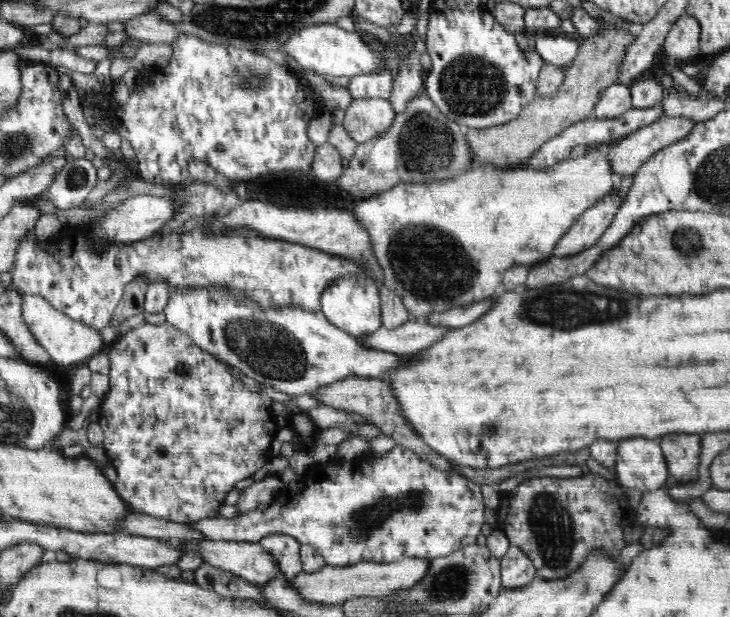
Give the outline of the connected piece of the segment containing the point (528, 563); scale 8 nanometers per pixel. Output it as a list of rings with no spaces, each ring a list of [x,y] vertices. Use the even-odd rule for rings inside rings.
[[[511,545],[507,554],[500,559],[501,581],[504,587],[518,589],[537,578],[536,567],[521,548]]]

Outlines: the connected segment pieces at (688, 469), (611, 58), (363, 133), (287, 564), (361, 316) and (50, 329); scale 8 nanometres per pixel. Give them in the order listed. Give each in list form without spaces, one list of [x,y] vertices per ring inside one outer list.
[[[670,434],[662,436],[661,448],[669,473],[681,485],[699,479],[702,448],[701,434]]]
[[[608,24],[610,30],[606,30],[600,36],[588,36],[584,38],[584,42],[579,45],[578,54],[570,65],[567,65],[563,84],[558,87],[550,97],[538,97],[530,104],[527,104],[521,113],[509,123],[503,124],[500,127],[488,127],[483,129],[467,128],[465,132],[466,140],[469,141],[469,148],[473,149],[474,166],[480,164],[500,165],[501,168],[514,166],[518,164],[529,164],[530,156],[538,152],[538,148],[548,142],[551,138],[558,136],[564,132],[566,128],[572,124],[593,118],[594,106],[600,100],[602,91],[605,88],[618,84],[618,72],[621,71],[622,59],[625,59],[626,47],[634,40],[634,34],[624,32],[622,28],[614,28],[612,24]]]
[[[389,99],[353,100],[345,110],[343,127],[358,145],[384,134],[393,123],[396,112]]]
[[[271,533],[264,536],[259,543],[276,561],[280,561],[278,566],[286,580],[298,576],[298,573],[303,571],[302,560],[300,559],[302,544],[293,536],[288,536],[285,533]]]
[[[348,275],[330,283],[321,294],[321,311],[325,317],[340,330],[350,336],[362,337],[372,334],[382,326],[380,285],[366,275]]]
[[[23,295],[21,313],[31,335],[44,347],[54,362],[60,366],[70,364],[83,364],[90,357],[101,352],[104,341],[100,336],[100,330],[90,328],[81,321],[72,320],[63,312],[54,308],[43,296]]]

